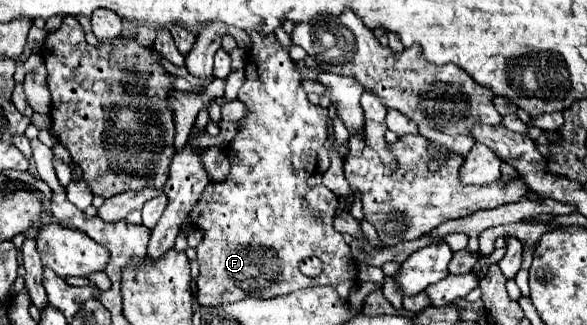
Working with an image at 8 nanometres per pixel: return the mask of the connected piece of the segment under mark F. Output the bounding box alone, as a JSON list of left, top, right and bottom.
[191,33,357,305]

